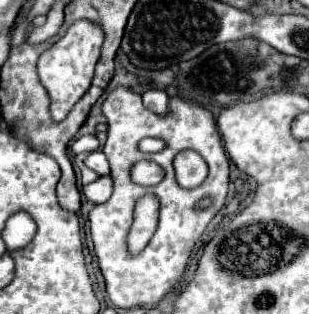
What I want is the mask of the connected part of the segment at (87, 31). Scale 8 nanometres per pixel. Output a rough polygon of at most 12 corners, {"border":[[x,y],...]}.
{"border":[[80,19],[40,55],[38,71],[64,119],[88,91],[104,43]]}

